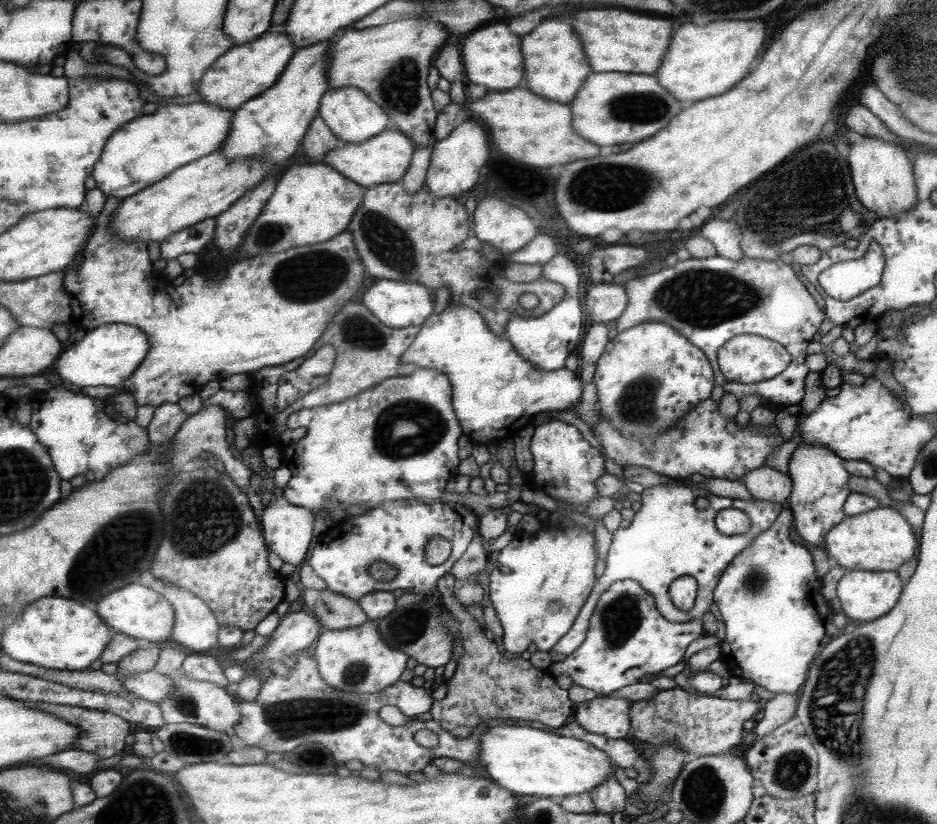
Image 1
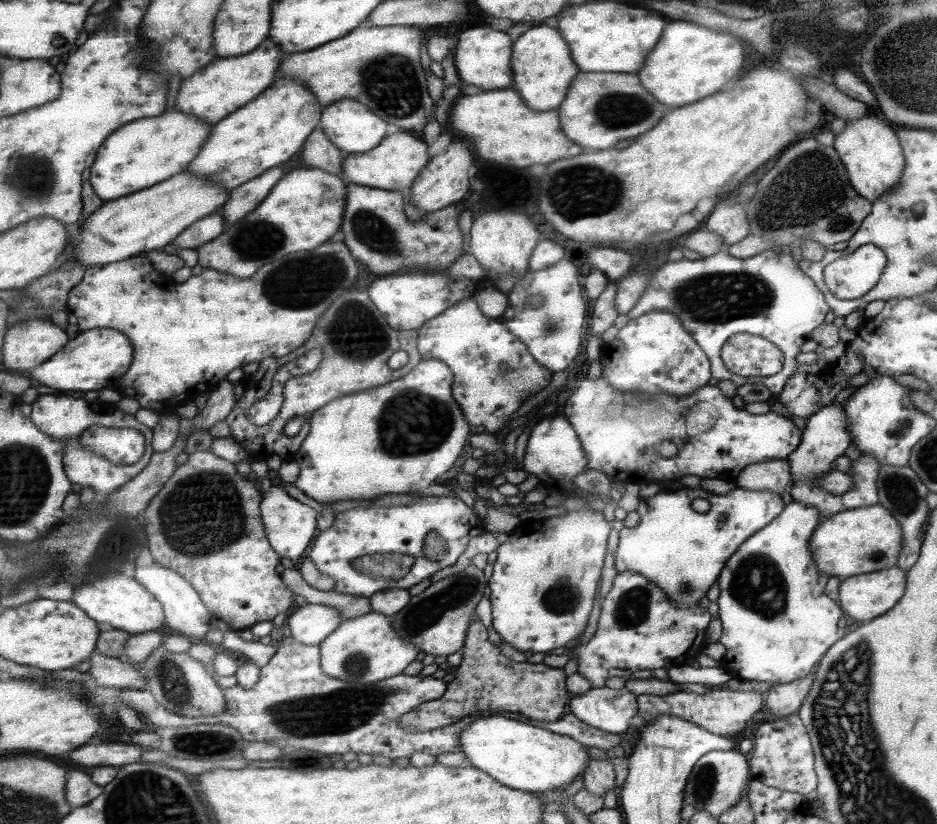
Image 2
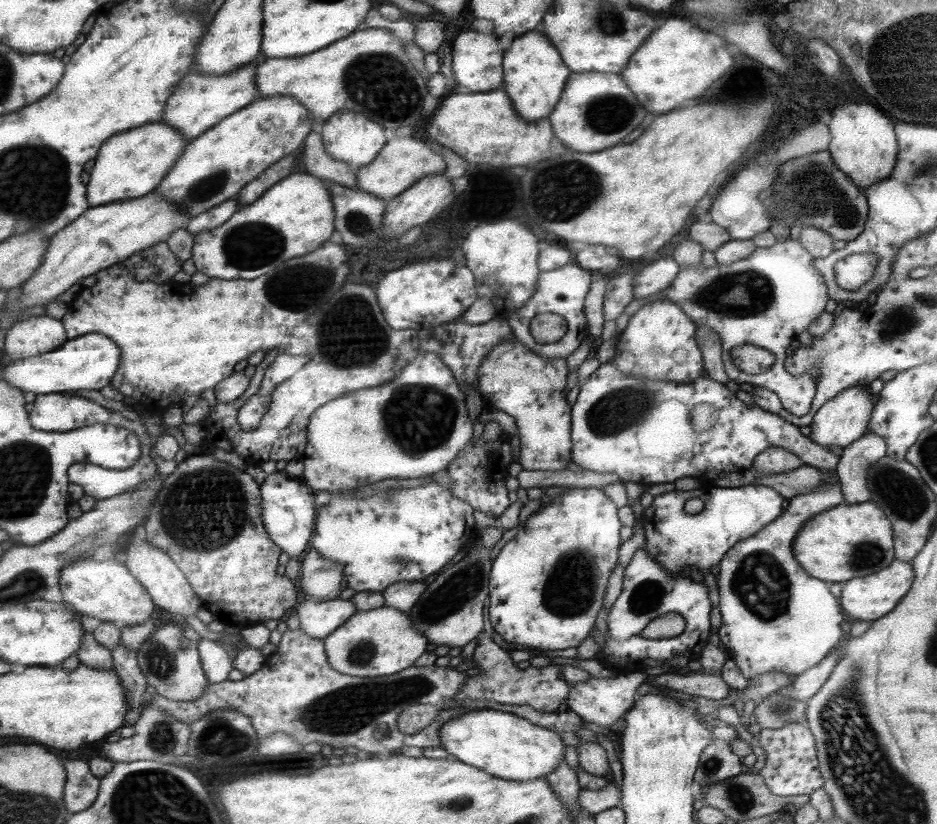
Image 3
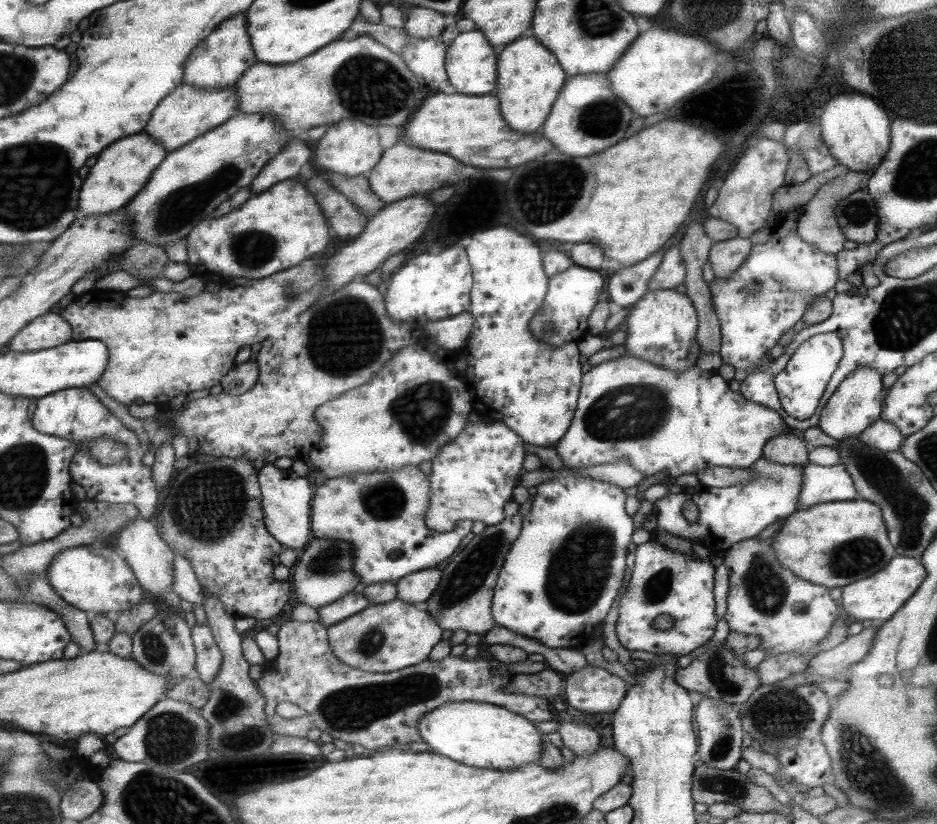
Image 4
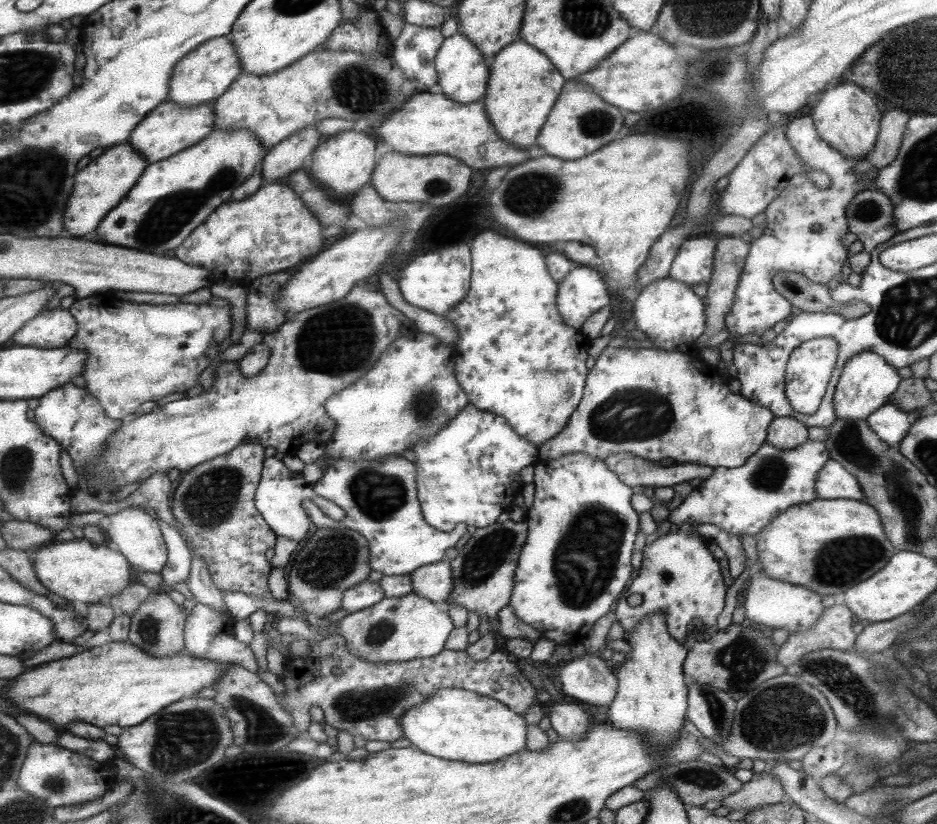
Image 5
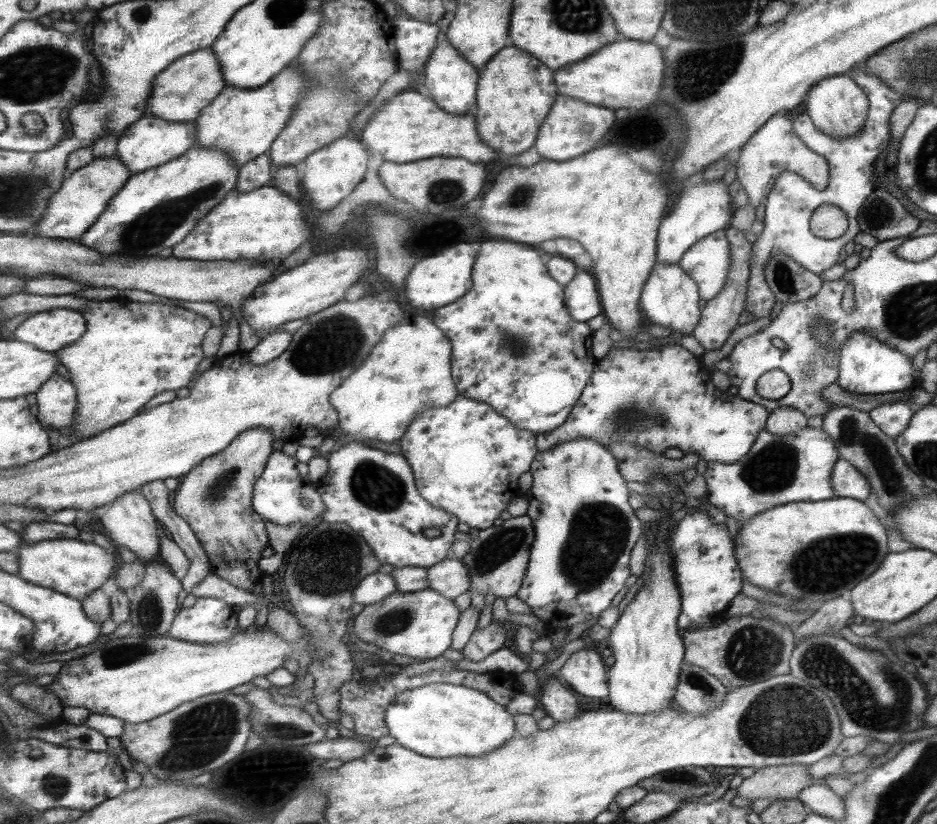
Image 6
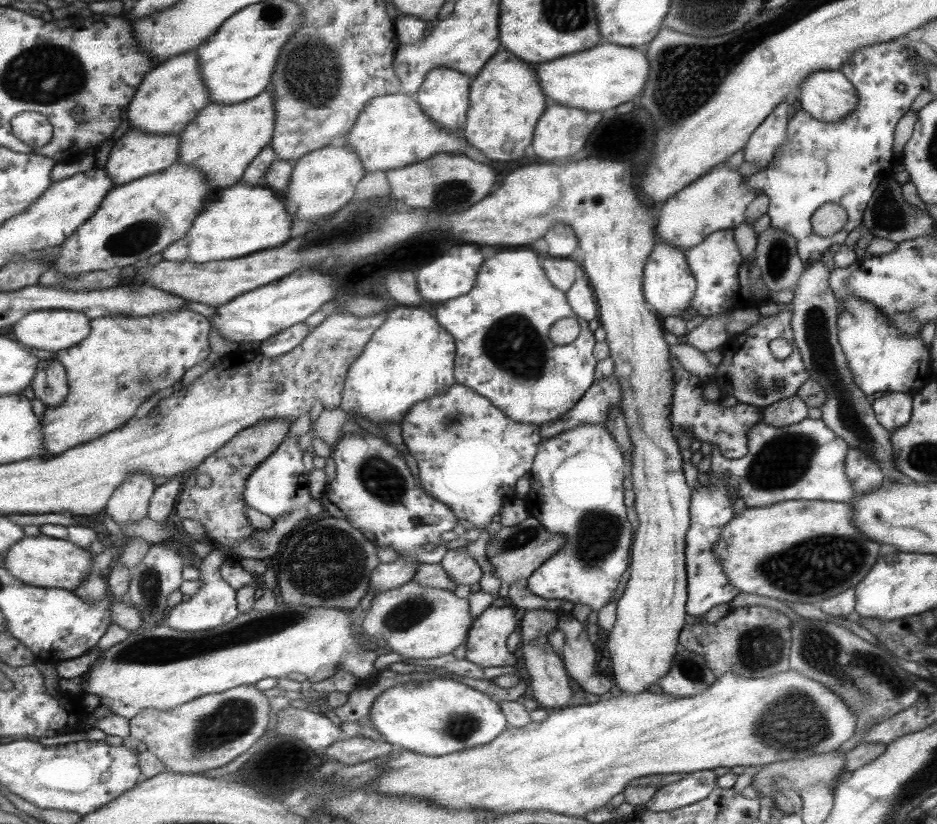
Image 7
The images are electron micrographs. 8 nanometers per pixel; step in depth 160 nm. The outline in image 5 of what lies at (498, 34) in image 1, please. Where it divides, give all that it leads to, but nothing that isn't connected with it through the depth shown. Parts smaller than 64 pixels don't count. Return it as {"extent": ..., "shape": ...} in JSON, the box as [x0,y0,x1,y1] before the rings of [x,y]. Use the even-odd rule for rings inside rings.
{"extent":[434,33,490,104],"shape":[[[455,33],[443,39],[435,55],[434,67],[438,76],[437,86],[449,100],[467,104],[479,100],[485,94],[490,72],[487,72],[483,55],[462,33]]]}

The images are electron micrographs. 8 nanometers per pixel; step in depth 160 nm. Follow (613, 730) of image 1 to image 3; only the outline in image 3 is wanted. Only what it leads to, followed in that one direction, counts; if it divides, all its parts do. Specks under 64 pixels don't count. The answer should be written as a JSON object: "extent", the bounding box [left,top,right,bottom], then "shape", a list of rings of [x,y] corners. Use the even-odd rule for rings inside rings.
{"extent":[566,670,646,726],"shape":[[[643,670],[610,678],[590,676],[587,681],[571,686],[570,696],[567,696],[566,710],[572,711],[581,721],[599,726],[611,726],[615,720],[625,716],[634,707],[635,692],[641,686],[641,682],[645,682],[646,677]]]}

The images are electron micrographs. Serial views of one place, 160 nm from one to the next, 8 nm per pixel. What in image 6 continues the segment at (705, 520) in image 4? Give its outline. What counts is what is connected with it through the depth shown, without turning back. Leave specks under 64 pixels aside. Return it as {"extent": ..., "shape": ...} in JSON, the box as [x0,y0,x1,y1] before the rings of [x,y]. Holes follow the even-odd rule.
{"extent":[703,426,838,524],"shape":[[[807,426],[797,434],[783,437],[763,429],[750,451],[737,462],[707,462],[707,472],[703,474],[707,484],[704,498],[711,506],[714,505],[739,524],[774,506],[827,500],[834,496],[831,480],[834,464],[838,459],[833,439],[822,429]]]}

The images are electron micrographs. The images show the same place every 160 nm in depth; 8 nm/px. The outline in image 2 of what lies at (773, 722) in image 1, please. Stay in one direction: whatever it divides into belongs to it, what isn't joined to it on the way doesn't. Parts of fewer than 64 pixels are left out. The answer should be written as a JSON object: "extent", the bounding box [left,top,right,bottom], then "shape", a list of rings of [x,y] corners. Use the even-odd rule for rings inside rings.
{"extent":[766,676,813,720],"shape":[[[807,676],[788,684],[773,685],[767,691],[766,718],[779,720],[796,714],[802,704],[801,700],[807,694],[807,688],[811,686],[811,680],[813,676]]]}

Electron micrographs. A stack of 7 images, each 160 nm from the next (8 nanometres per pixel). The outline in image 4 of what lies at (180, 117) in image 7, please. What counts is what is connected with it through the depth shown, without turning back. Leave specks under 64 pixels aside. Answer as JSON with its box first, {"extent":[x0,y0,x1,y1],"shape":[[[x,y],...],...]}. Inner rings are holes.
{"extent":[182,11,257,89],"shape":[[[246,11],[223,19],[209,35],[197,44],[186,58],[182,82],[194,87],[220,89],[234,86],[253,63],[257,62],[254,49],[251,48],[250,35],[246,27]]]}

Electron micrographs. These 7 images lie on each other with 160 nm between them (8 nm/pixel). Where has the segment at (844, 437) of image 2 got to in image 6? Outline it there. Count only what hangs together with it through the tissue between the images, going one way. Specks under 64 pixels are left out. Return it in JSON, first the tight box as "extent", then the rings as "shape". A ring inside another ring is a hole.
{"extent":[835,333,919,394],"shape":[[[853,333],[842,344],[839,356],[838,379],[835,383],[851,394],[899,392],[909,388],[919,378],[919,374],[911,368],[911,357],[883,344],[878,338],[871,338],[869,334]]]}

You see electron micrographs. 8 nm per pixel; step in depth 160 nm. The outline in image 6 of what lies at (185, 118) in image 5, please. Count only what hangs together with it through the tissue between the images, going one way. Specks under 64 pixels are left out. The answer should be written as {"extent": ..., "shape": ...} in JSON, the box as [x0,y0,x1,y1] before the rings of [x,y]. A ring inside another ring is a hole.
{"extent":[115,115,197,175],"shape":[[[145,115],[141,120],[132,124],[126,133],[118,138],[115,156],[119,157],[133,175],[145,172],[150,168],[170,163],[197,142],[197,128],[195,121],[175,122],[163,120],[155,115]]]}

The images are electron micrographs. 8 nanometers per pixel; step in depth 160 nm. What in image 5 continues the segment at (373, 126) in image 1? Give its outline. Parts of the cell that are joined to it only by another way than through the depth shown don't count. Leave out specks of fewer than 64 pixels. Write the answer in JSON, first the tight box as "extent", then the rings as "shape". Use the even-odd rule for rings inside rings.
{"extent":[311,129,375,201],"shape":[[[353,129],[339,131],[324,138],[312,152],[311,176],[324,186],[333,197],[341,196],[343,201],[369,183],[371,172],[375,168],[375,140],[367,132],[356,132]]]}

